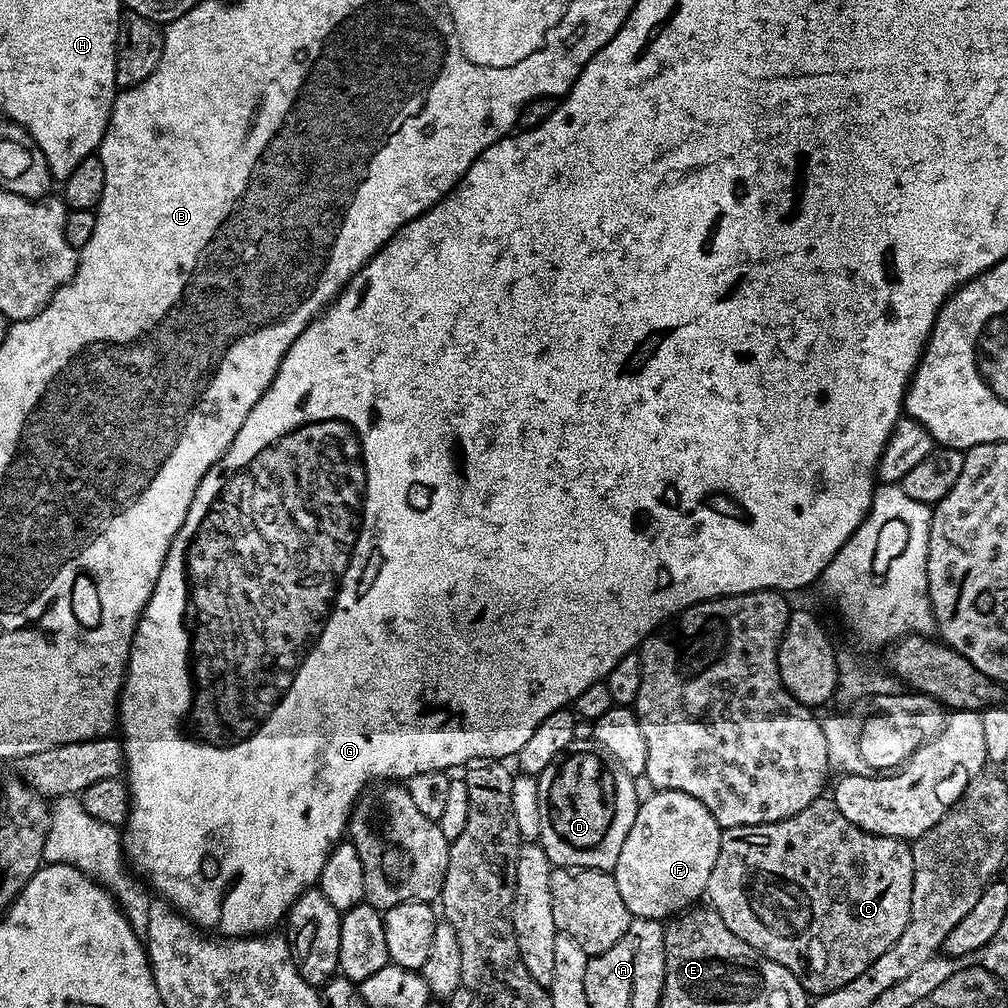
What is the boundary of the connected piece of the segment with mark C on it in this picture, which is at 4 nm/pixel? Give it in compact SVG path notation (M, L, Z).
M821 798L810 802L806 810L794 814L785 820L770 822L769 824L755 824L754 826L734 826L723 829L720 833L720 849L718 850L718 862L714 862L714 870L710 870L710 882L706 893L706 900L716 913L730 926L732 933L742 942L746 942L754 950L758 950L766 958L778 962L778 966L786 966L794 978L803 986L809 994L823 994L833 992L842 986L846 986L858 974L862 974L873 962L906 930L906 922L910 922L910 898L912 897L912 883L914 882L914 862L912 861L912 849L905 841L895 840L892 836L879 836L873 832L862 830L850 822L850 818L842 815L842 810L830 798Z

